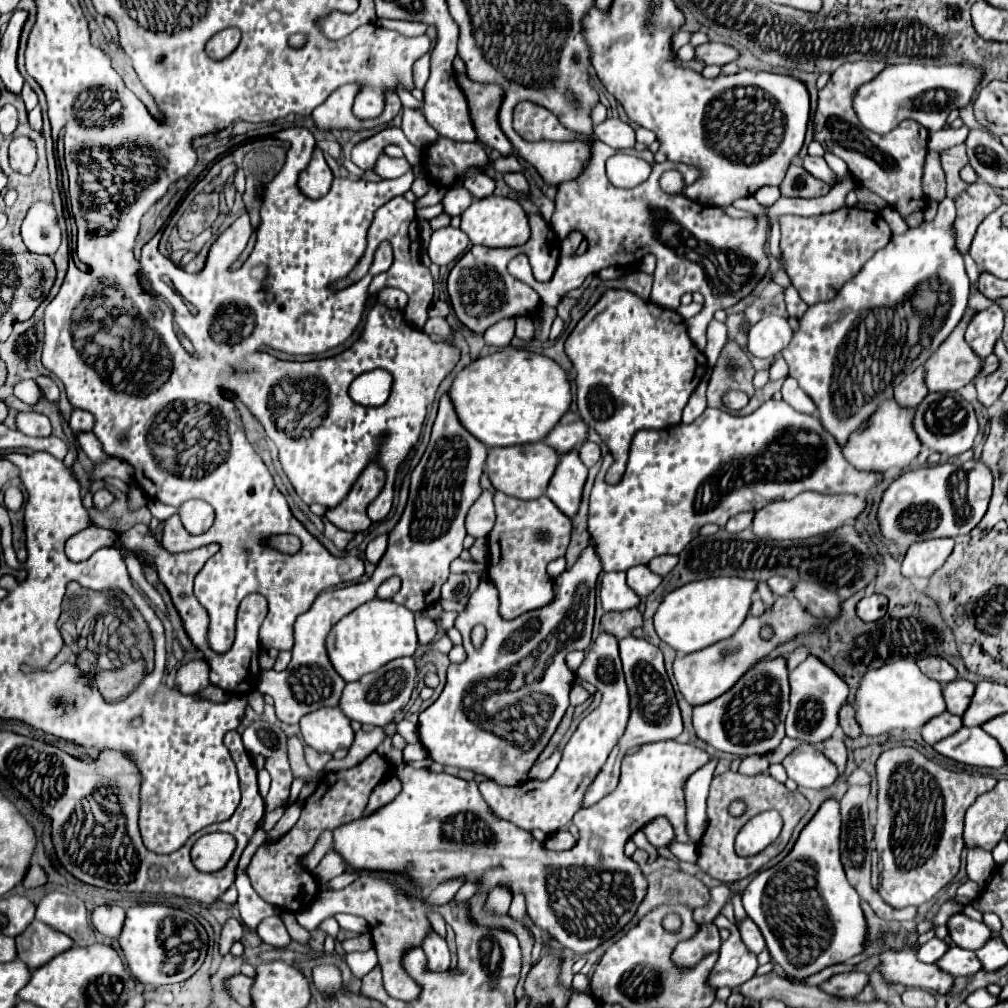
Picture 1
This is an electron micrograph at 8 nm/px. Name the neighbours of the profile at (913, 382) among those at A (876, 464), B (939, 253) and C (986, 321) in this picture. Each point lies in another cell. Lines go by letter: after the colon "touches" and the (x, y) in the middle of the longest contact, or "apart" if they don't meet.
A: touches (903, 405)
B: touches (904, 378)
C: apart

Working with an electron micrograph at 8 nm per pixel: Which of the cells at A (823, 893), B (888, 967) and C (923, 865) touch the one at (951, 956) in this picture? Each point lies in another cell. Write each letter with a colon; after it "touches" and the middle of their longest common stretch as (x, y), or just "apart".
A: apart
B: touches (944, 971)
C: apart

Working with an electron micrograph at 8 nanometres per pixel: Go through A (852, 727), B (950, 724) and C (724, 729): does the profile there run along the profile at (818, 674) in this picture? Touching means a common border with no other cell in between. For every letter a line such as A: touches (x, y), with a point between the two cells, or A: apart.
A: touches (838, 718)
B: apart
C: touches (789, 703)

